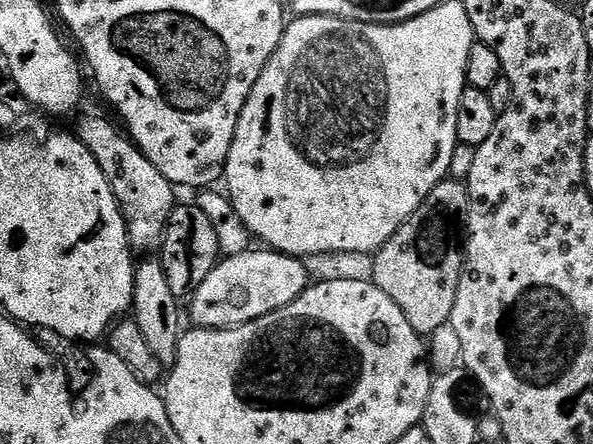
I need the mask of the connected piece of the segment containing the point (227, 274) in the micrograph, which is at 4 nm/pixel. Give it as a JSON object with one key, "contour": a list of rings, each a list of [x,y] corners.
{"contour":[[[262,250],[263,252],[239,252],[236,256],[220,259],[219,263],[215,265],[215,269],[209,274],[209,278],[205,278],[205,282],[201,282],[201,286],[195,289],[189,297],[189,303],[191,303],[191,320],[190,323],[197,328],[236,328],[241,326],[245,322],[253,322],[257,318],[261,318],[265,314],[270,312],[276,312],[279,308],[289,306],[293,301],[299,297],[302,292],[309,287],[309,279],[307,280],[307,268],[302,259],[287,256],[284,252],[276,252],[274,250]]]}

